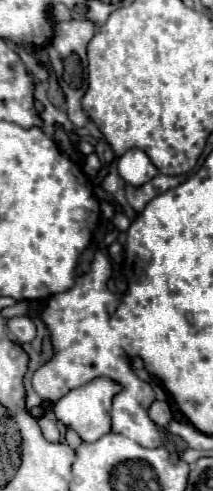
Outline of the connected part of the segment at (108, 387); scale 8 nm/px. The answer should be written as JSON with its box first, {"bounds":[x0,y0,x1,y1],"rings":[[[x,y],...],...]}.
{"bounds":[53,378,121,442],"rings":[[[97,378],[77,390],[71,390],[65,398],[55,402],[53,404],[55,418],[59,422],[63,422],[67,428],[73,428],[85,442],[95,442],[103,434],[111,432],[111,416],[107,410],[111,410],[111,400],[119,390],[121,390],[121,386],[117,386],[115,382],[109,382],[105,378]]]}

